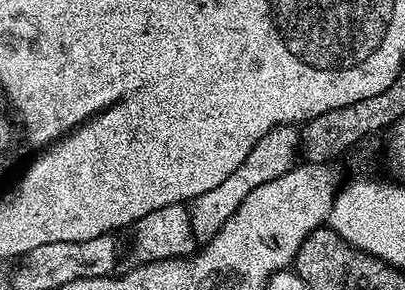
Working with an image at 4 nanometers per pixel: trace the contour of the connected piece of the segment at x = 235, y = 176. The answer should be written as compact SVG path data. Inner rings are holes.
M296 125L277 126L267 132L267 136L263 136L263 140L259 140L259 144L251 148L247 160L243 160L243 164L239 164L239 168L235 168L235 172L231 172L231 176L223 180L223 184L218 184L217 187L211 188L211 192L203 192L203 196L193 199L188 211L194 239L201 244L210 242L215 232L219 232L219 228L223 228L223 224L227 224L227 220L235 216L235 208L239 208L239 204L247 200L248 194L259 188L259 184L275 180L283 176L283 172L293 169L299 158L300 146L301 136Z

